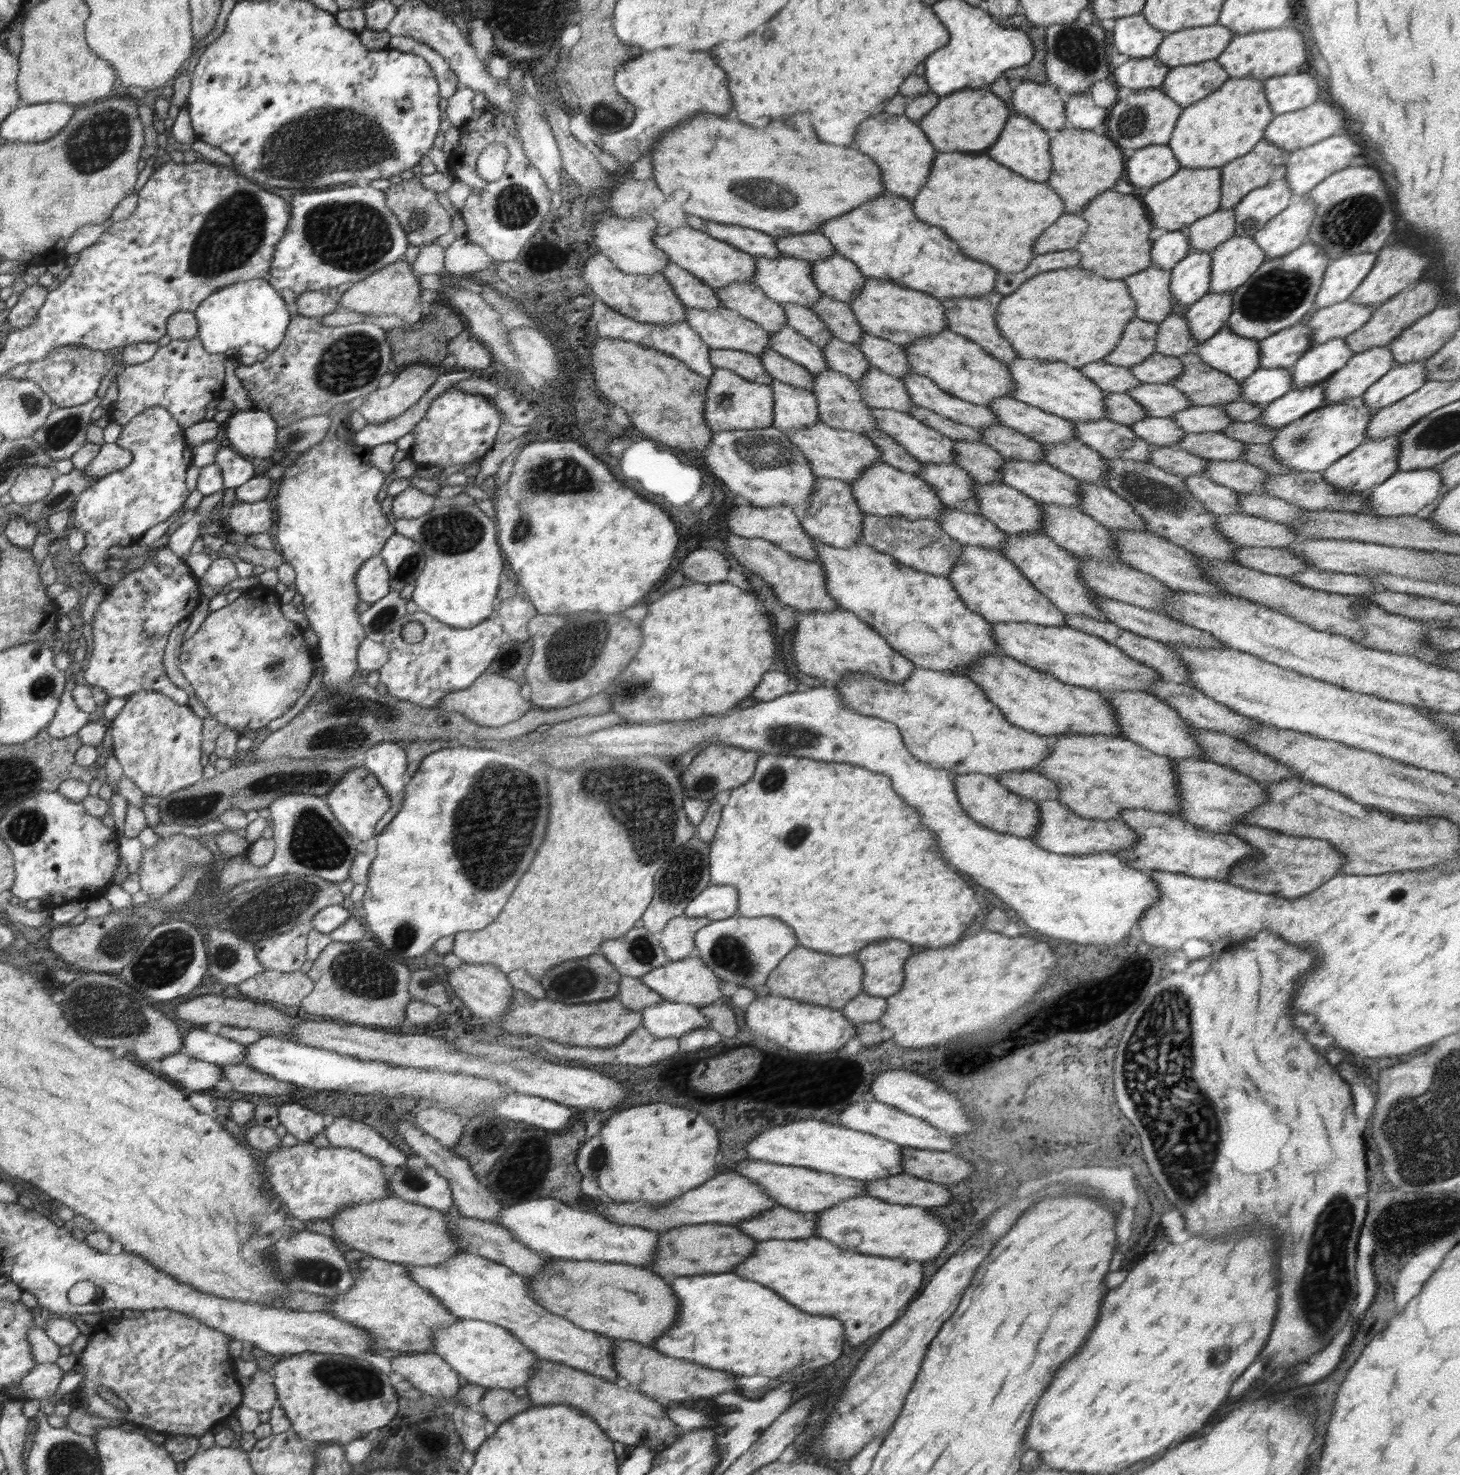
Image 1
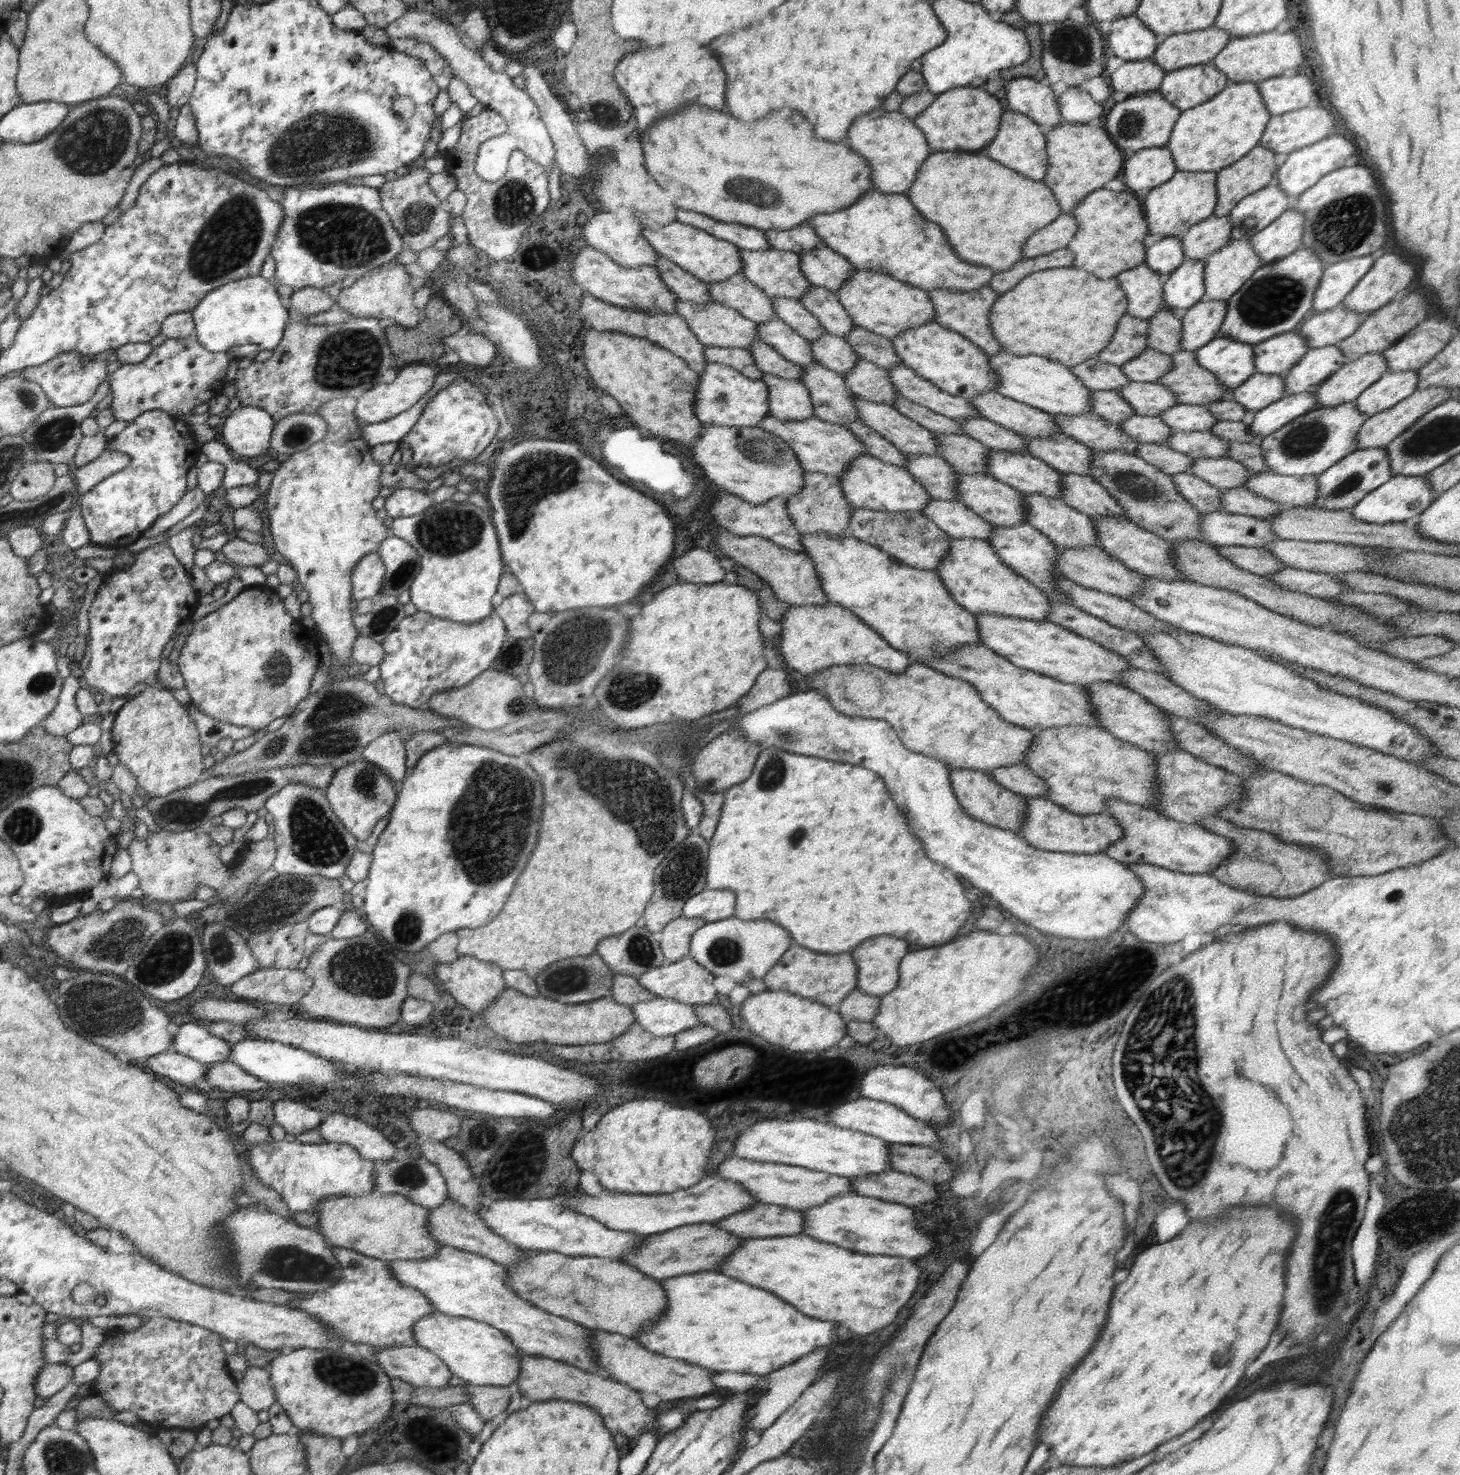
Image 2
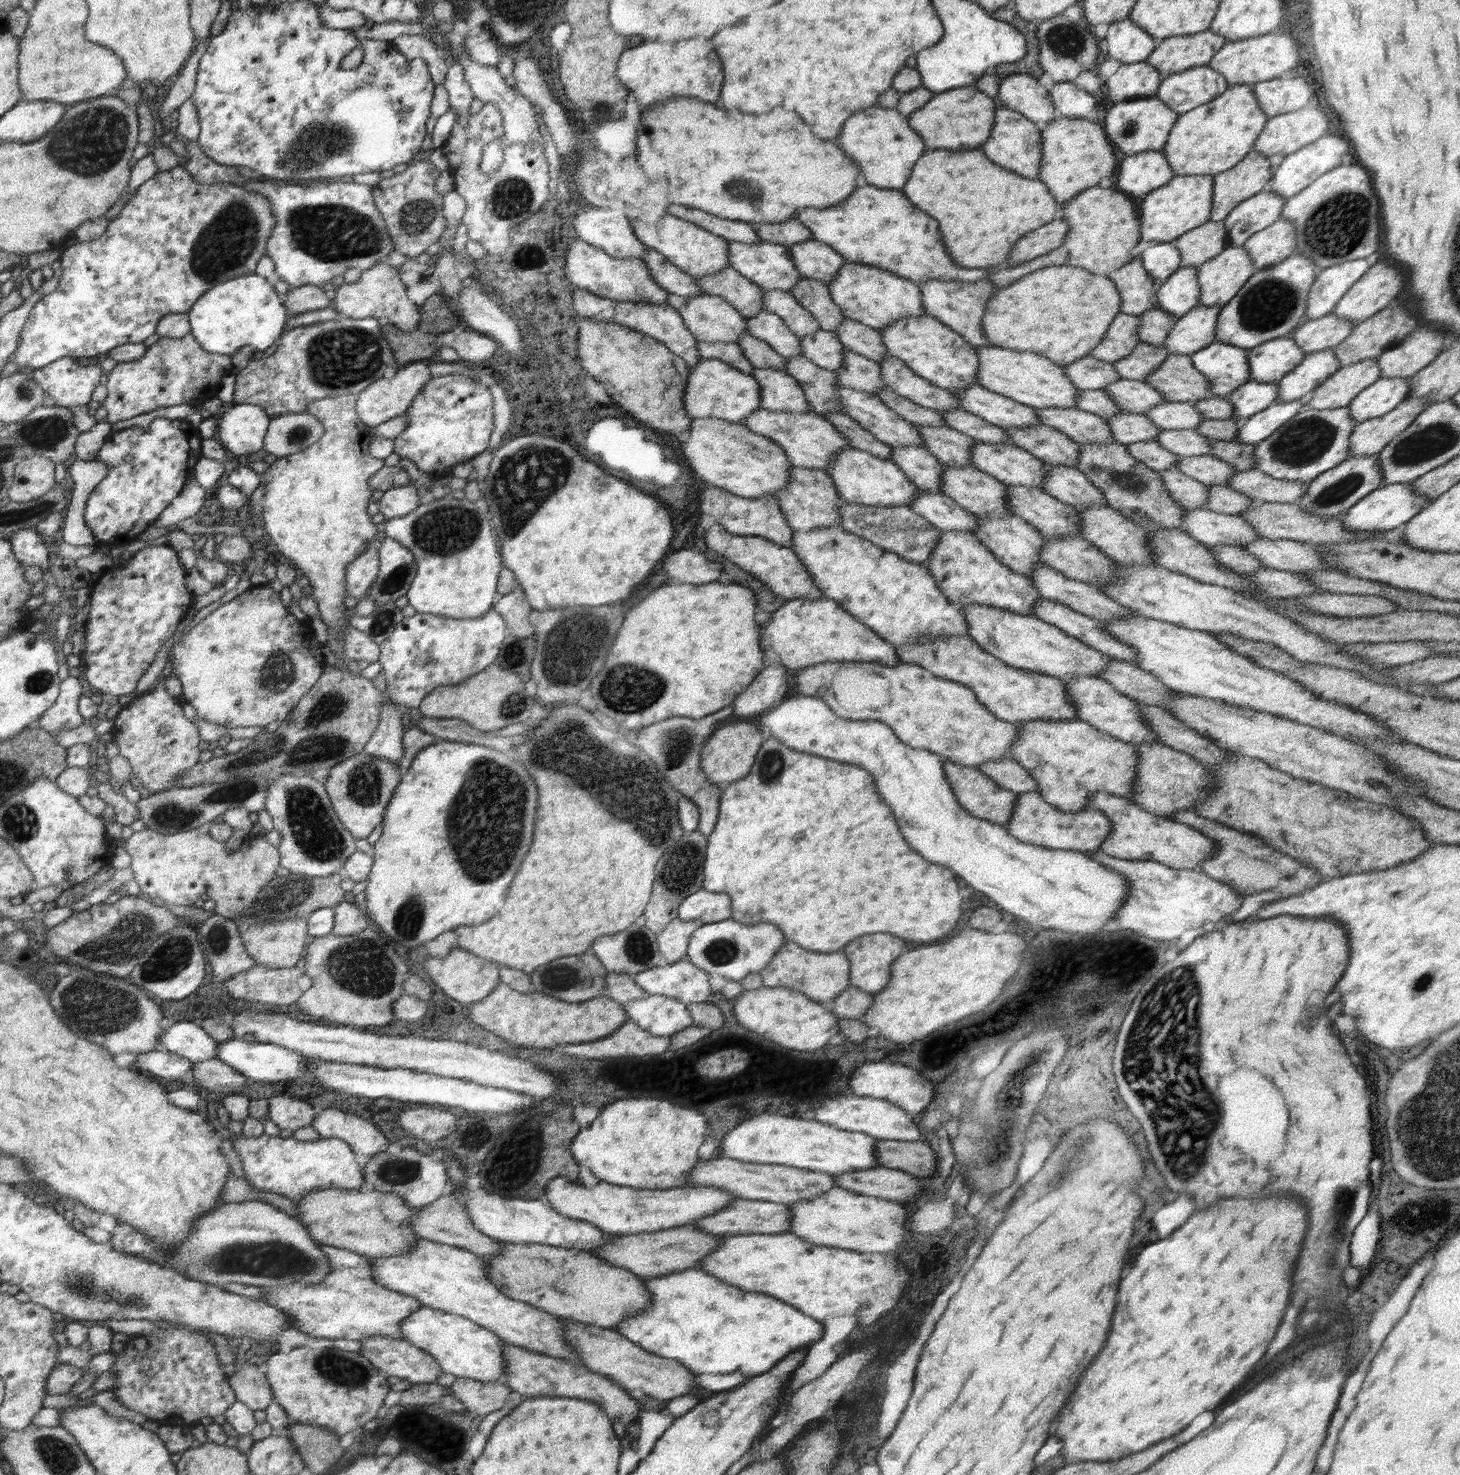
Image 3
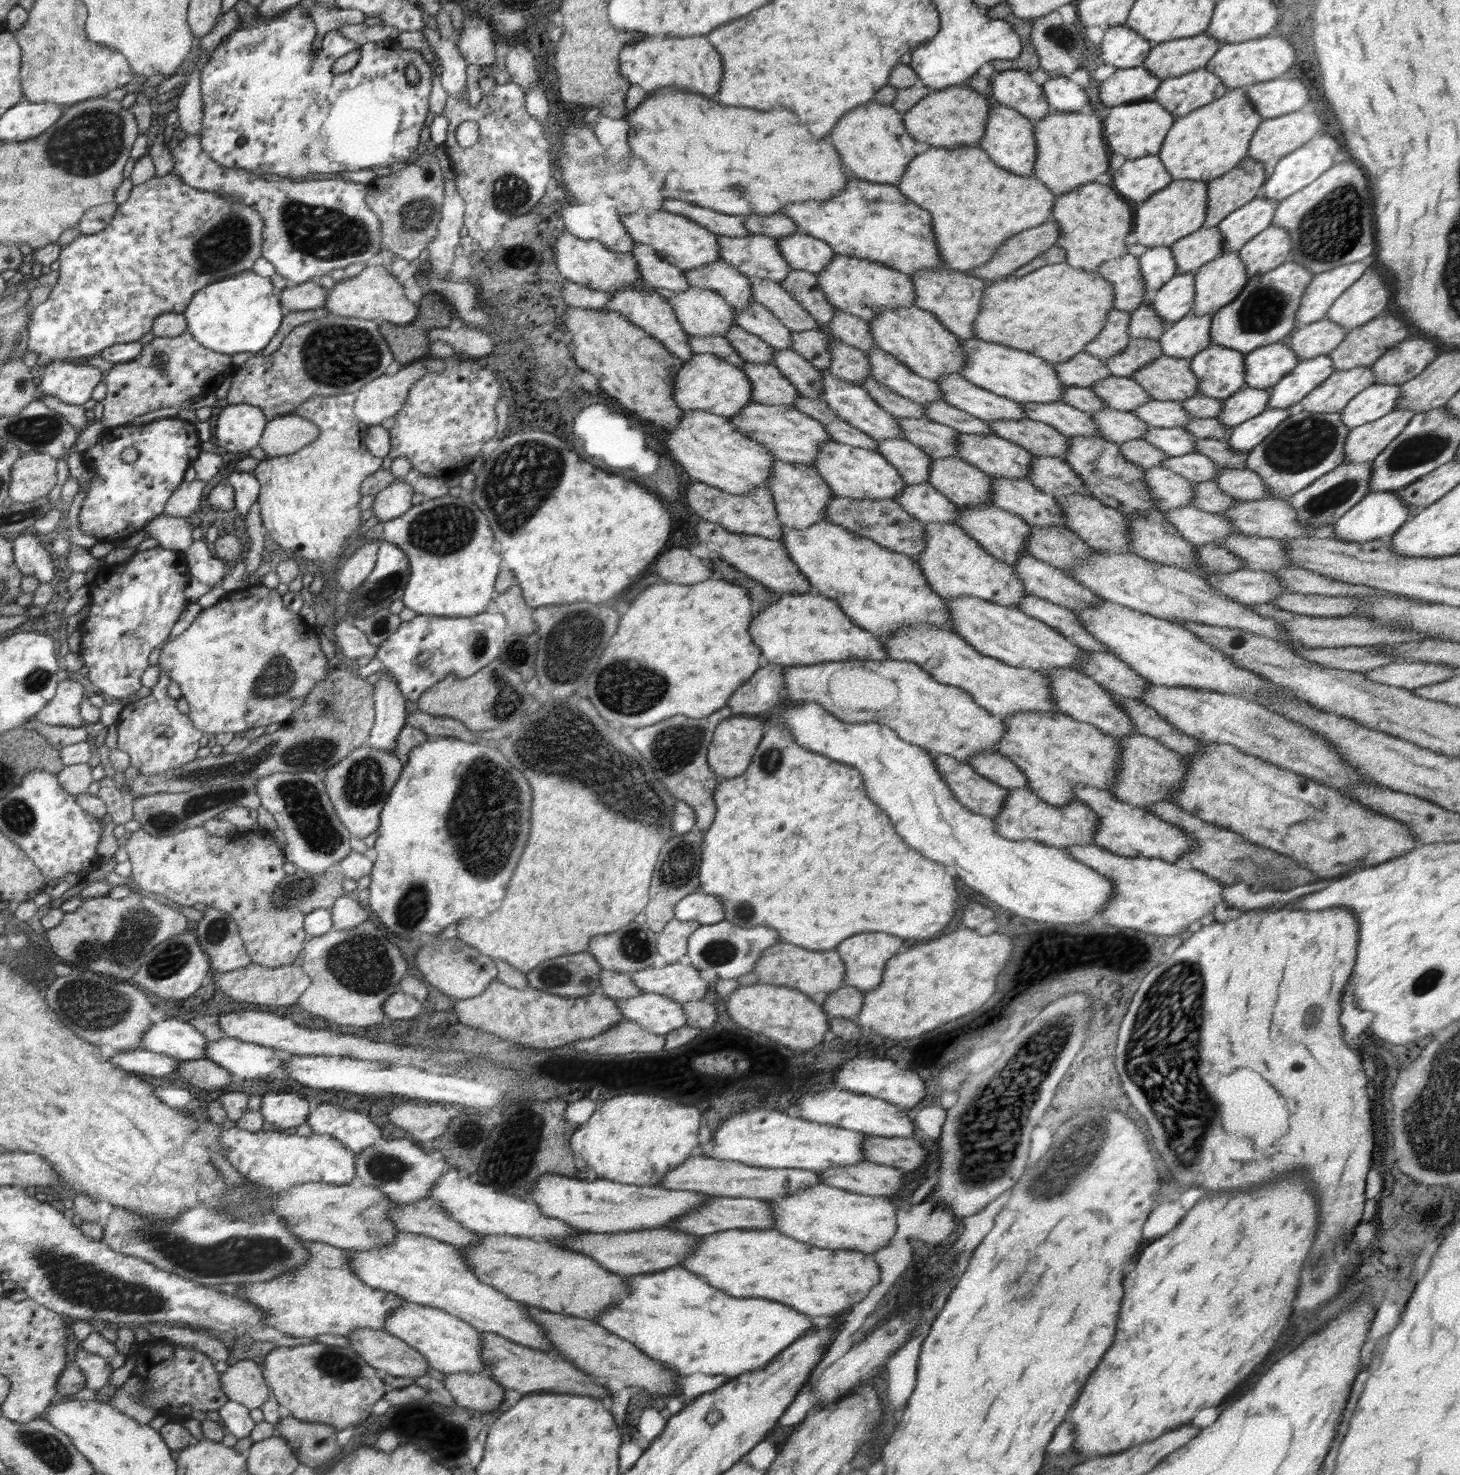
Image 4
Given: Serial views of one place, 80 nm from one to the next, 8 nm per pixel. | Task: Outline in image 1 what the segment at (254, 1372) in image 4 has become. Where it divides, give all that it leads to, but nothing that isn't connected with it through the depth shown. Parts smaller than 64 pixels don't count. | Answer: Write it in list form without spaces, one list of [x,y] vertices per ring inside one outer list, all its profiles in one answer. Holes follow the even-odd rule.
[[[258,1369],[250,1377],[250,1384],[244,1387],[243,1405],[261,1413],[268,1412],[276,1404],[277,1390],[272,1373]]]

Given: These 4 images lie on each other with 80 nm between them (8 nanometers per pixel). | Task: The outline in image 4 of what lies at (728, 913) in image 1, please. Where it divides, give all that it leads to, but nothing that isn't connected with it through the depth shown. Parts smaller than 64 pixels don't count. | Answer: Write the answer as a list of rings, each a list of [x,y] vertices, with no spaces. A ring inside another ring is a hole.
[[[699,890],[679,900],[674,911],[676,920],[697,921],[701,925],[716,924],[724,920],[724,915],[726,915],[723,900],[719,896]]]

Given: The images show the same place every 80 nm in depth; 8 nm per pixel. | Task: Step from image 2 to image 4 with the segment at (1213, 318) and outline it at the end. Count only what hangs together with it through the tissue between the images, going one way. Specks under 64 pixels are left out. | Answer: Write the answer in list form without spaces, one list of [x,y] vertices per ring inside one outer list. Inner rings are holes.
[[[1193,312],[1183,316],[1164,331],[1157,340],[1162,352],[1174,358],[1191,359],[1197,352],[1211,345],[1210,327],[1213,314],[1196,316]]]

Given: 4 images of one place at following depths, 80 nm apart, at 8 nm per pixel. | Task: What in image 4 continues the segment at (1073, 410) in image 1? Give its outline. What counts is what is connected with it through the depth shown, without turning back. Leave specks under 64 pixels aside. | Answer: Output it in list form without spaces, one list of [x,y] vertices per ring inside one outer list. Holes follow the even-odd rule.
[[[960,338],[960,341],[966,357],[961,375],[972,384],[1018,403],[1051,403],[1063,399],[1065,384],[1059,381],[1052,363],[1043,357],[976,338]]]

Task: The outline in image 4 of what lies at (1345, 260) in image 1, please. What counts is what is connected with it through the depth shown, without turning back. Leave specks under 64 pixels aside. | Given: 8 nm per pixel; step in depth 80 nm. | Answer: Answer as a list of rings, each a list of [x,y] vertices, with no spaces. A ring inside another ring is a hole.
[[[1367,256],[1358,262],[1343,264],[1315,275],[1300,299],[1300,308],[1295,314],[1298,324],[1295,330],[1326,318],[1334,301],[1362,276],[1372,261],[1372,257]]]

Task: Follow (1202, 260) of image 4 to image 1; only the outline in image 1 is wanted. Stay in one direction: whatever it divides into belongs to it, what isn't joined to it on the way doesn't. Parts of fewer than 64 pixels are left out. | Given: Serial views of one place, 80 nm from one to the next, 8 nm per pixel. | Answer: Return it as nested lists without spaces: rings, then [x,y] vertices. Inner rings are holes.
[[[1231,208],[1230,210],[1218,210],[1204,216],[1204,218],[1196,220],[1185,230],[1188,234],[1191,250],[1205,250],[1211,253],[1220,243],[1226,242],[1235,235],[1235,228],[1235,210]]]

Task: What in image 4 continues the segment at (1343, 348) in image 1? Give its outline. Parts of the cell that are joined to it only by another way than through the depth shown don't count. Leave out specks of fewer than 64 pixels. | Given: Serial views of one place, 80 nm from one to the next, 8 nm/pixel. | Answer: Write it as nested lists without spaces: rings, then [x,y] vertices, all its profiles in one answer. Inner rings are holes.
[[[1320,354],[1300,361],[1270,390],[1267,408],[1289,408],[1323,383],[1334,371],[1329,355]]]

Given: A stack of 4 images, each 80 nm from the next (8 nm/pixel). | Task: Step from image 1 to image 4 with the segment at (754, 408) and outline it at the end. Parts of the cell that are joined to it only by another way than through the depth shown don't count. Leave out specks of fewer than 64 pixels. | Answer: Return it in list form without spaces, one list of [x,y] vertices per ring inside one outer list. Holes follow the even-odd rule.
[[[695,354],[684,361],[676,376],[674,387],[674,399],[686,412],[702,410],[730,418],[754,402],[752,399],[754,385],[747,373],[714,354]]]

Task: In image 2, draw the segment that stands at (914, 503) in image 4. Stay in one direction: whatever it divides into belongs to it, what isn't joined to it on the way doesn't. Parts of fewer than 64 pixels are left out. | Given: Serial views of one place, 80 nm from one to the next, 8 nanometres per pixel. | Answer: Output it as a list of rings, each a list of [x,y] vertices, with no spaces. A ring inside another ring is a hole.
[[[932,499],[922,513],[950,537],[974,538],[988,543],[988,537],[992,536],[994,525],[958,501]]]

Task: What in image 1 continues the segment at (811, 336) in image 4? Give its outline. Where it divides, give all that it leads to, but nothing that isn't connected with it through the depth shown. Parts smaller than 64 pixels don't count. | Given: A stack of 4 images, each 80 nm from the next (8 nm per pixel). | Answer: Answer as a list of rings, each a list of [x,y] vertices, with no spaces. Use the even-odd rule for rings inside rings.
[[[834,337],[823,347],[824,357],[830,369],[849,376],[854,382],[872,367],[864,353],[854,344]]]

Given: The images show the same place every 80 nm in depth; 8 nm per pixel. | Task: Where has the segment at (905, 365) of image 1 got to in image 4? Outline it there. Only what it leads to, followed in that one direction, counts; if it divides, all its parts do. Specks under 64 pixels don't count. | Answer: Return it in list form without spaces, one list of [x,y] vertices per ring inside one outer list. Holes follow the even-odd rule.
[[[836,309],[831,321],[829,322],[829,332],[838,337],[841,342],[848,346],[854,346],[862,352],[870,352],[876,347],[869,323],[860,317],[846,314],[840,309]]]

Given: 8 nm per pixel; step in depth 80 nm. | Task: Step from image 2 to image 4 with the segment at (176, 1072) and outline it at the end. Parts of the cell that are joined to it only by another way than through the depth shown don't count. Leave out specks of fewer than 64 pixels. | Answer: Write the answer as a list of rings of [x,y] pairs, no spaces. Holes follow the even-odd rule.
[[[147,1049],[135,1051],[118,1052],[114,1054],[110,1061],[116,1062],[116,1066],[133,1074],[151,1074],[161,1076],[166,1079],[166,1074],[177,1072],[180,1060],[166,1054],[154,1053]]]

